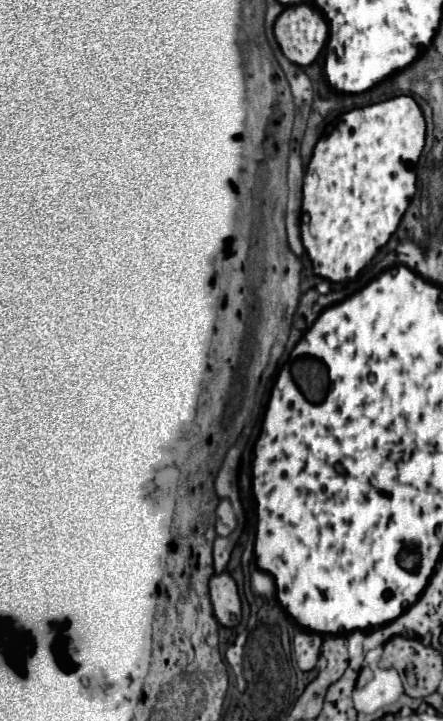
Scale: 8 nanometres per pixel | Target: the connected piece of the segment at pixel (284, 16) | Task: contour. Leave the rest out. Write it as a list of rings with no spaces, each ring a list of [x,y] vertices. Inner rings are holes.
[[[308,3],[286,7],[274,25],[276,41],[296,65],[310,65],[328,39],[328,23]]]

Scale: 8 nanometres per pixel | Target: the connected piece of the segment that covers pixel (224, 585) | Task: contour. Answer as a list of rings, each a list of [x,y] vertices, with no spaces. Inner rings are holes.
[[[224,571],[210,579],[210,599],[214,605],[214,615],[224,627],[234,627],[240,623],[242,603],[238,597],[236,581]]]

